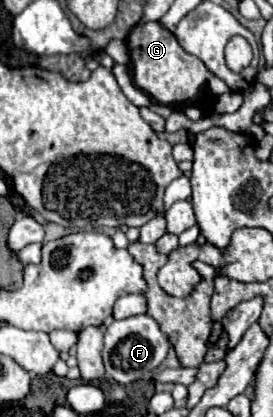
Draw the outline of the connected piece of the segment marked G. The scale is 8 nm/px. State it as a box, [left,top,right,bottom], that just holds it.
[127,22,229,106]

